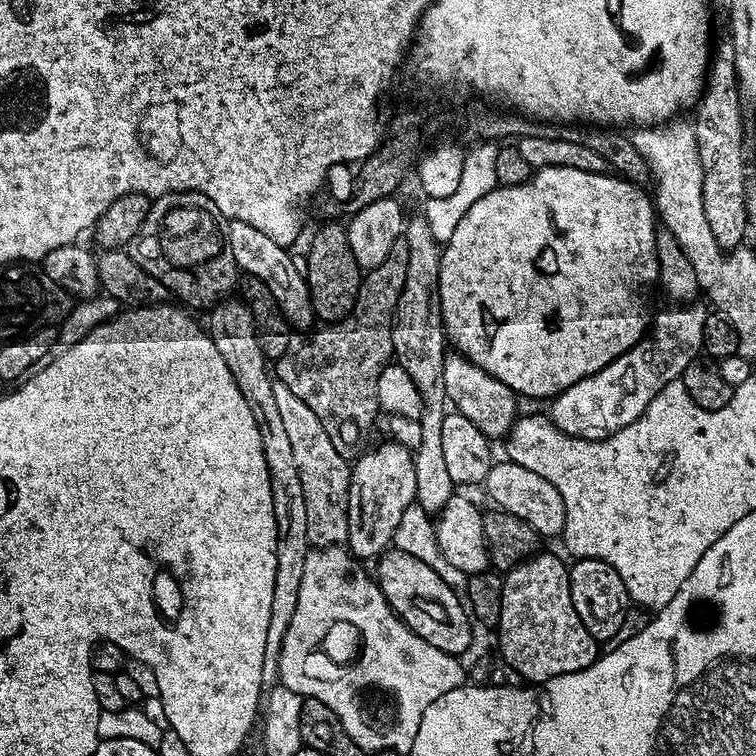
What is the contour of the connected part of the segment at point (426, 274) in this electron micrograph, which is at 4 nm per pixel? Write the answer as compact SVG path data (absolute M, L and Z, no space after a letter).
M422 214L407 217L402 243L408 248L406 282L402 285L402 294L398 294L398 306L392 315L392 354L395 363L400 364L406 374L410 374L410 382L418 386L418 394L422 394L424 403L424 412L419 418L422 446L414 450L415 503L430 514L439 514L454 494L452 479L446 471L446 458L442 455L442 422L446 415L446 382L442 382L446 333L438 294L442 248L430 234L428 219Z

